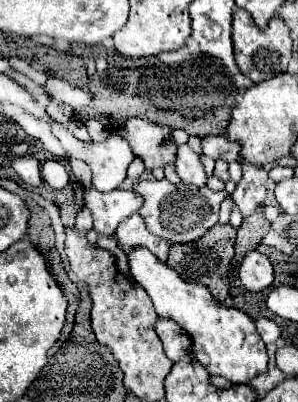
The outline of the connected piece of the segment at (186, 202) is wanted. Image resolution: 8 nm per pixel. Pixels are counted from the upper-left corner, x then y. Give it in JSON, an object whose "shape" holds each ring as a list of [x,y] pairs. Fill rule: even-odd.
{"shape":[[[142,179],[134,185],[134,193],[140,193],[144,197],[144,205],[140,209],[140,215],[146,221],[146,227],[172,241],[172,243],[192,243],[200,239],[206,231],[210,231],[218,223],[218,209],[224,197],[228,197],[228,191],[212,191],[210,187],[194,187],[186,183],[170,183],[168,179]]]}

